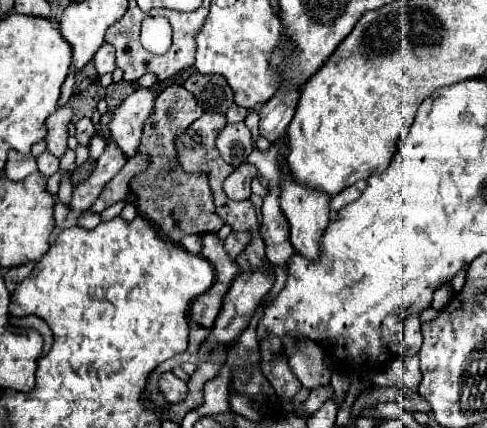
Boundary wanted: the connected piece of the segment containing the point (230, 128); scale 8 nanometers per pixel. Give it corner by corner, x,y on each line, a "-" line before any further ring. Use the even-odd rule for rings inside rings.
243,122
227,124
217,136
217,148
227,164
239,166
253,150
253,136

